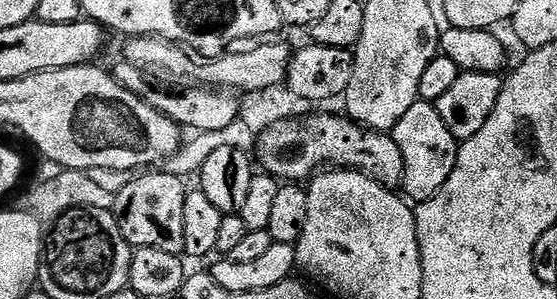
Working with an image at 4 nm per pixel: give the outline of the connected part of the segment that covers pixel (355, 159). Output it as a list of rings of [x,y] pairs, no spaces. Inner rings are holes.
[[[316,114],[278,121],[258,136],[254,155],[258,163],[260,158],[264,166],[261,168],[267,174],[275,175],[281,181],[308,181],[318,169],[331,165],[336,169],[359,169],[384,187],[396,189],[403,184],[402,149],[398,149],[391,134],[369,131],[343,114]]]

